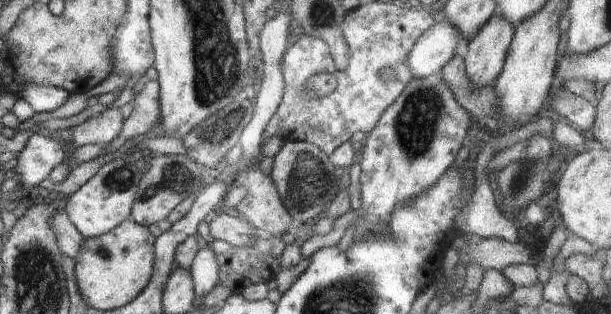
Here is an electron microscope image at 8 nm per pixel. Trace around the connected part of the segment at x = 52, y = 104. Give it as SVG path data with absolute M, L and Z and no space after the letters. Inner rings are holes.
M29 83L25 89L19 91L17 97L23 98L36 112L51 112L64 105L70 94L65 89L45 87Z

